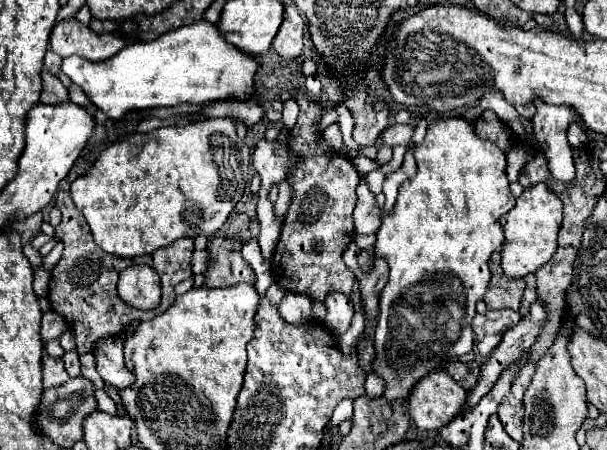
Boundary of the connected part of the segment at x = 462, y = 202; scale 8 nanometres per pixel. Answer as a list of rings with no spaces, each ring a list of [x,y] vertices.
[[[461,117],[433,123],[427,129],[425,141],[415,149],[415,161],[417,175],[399,187],[397,201],[391,213],[383,217],[369,259],[371,267],[375,267],[377,259],[385,259],[389,265],[389,283],[379,297],[381,313],[375,329],[377,355],[373,359],[373,373],[385,381],[383,397],[389,403],[397,399],[407,401],[413,387],[425,375],[441,369],[449,357],[459,357],[473,349],[471,321],[475,317],[475,305],[483,299],[491,281],[487,261],[505,241],[499,219],[515,205],[505,177],[507,161],[503,151],[495,143],[479,139],[473,125]]]

